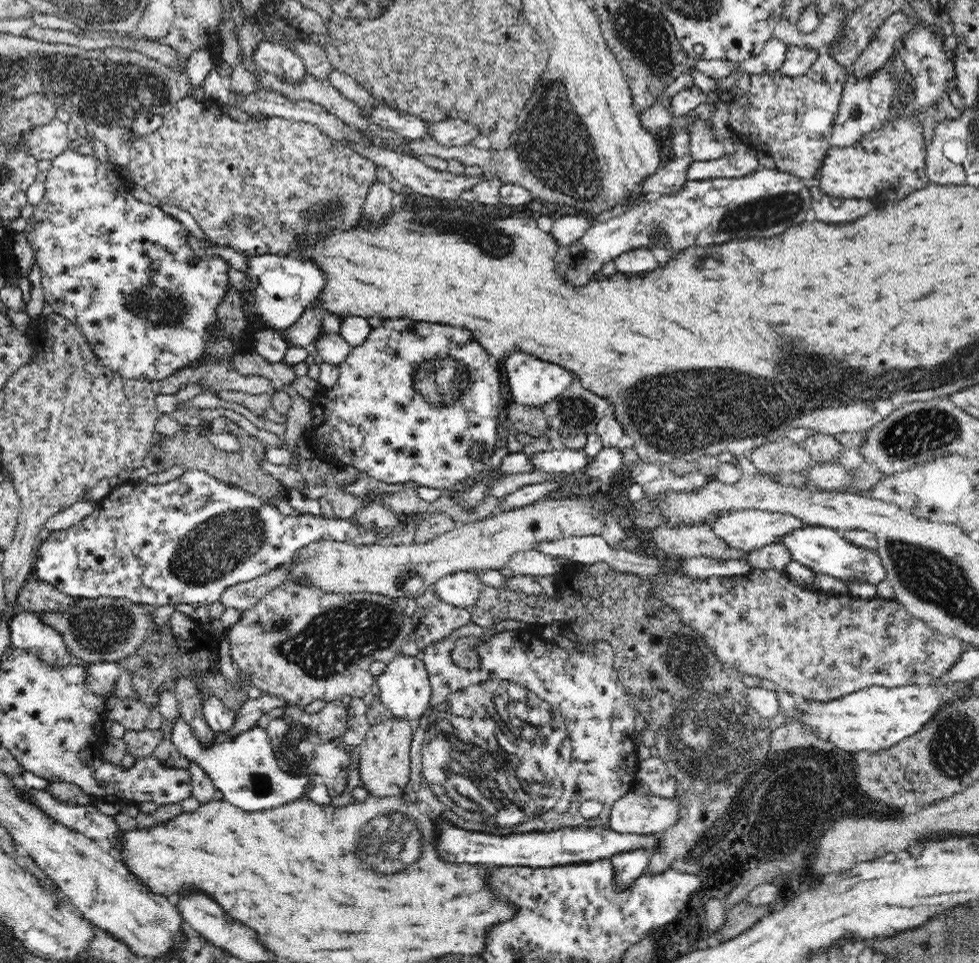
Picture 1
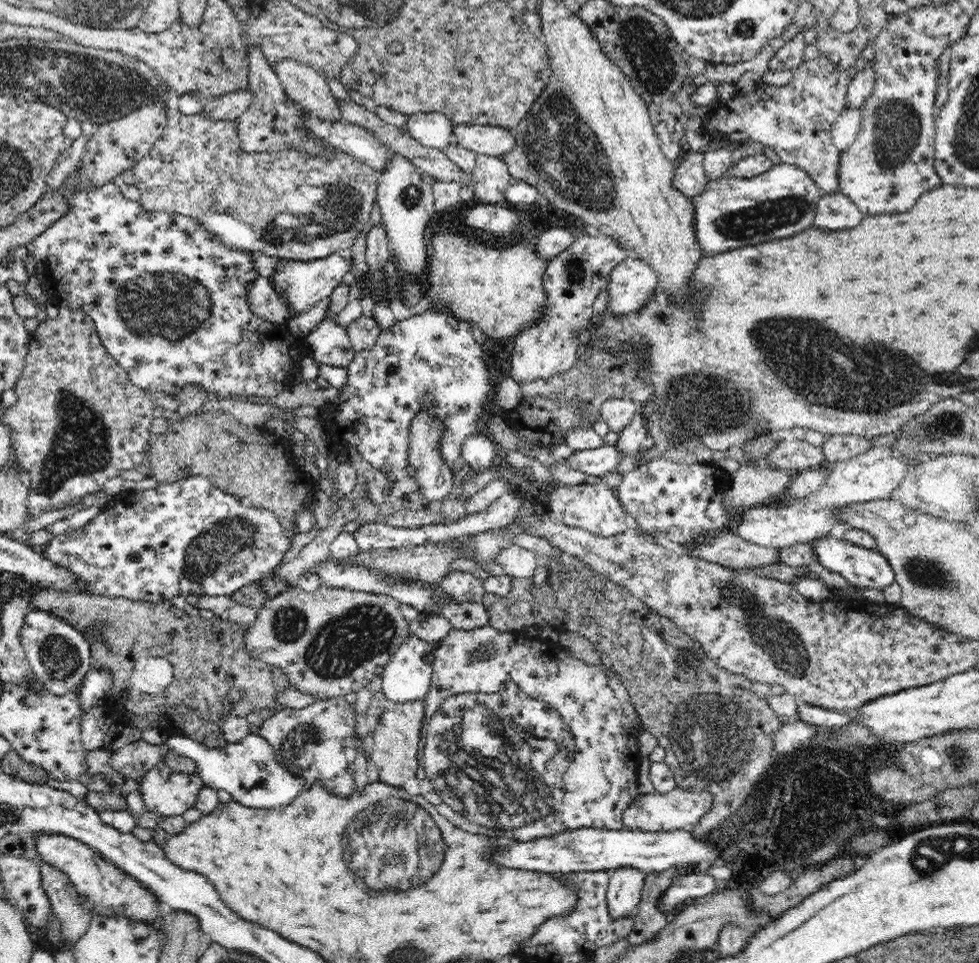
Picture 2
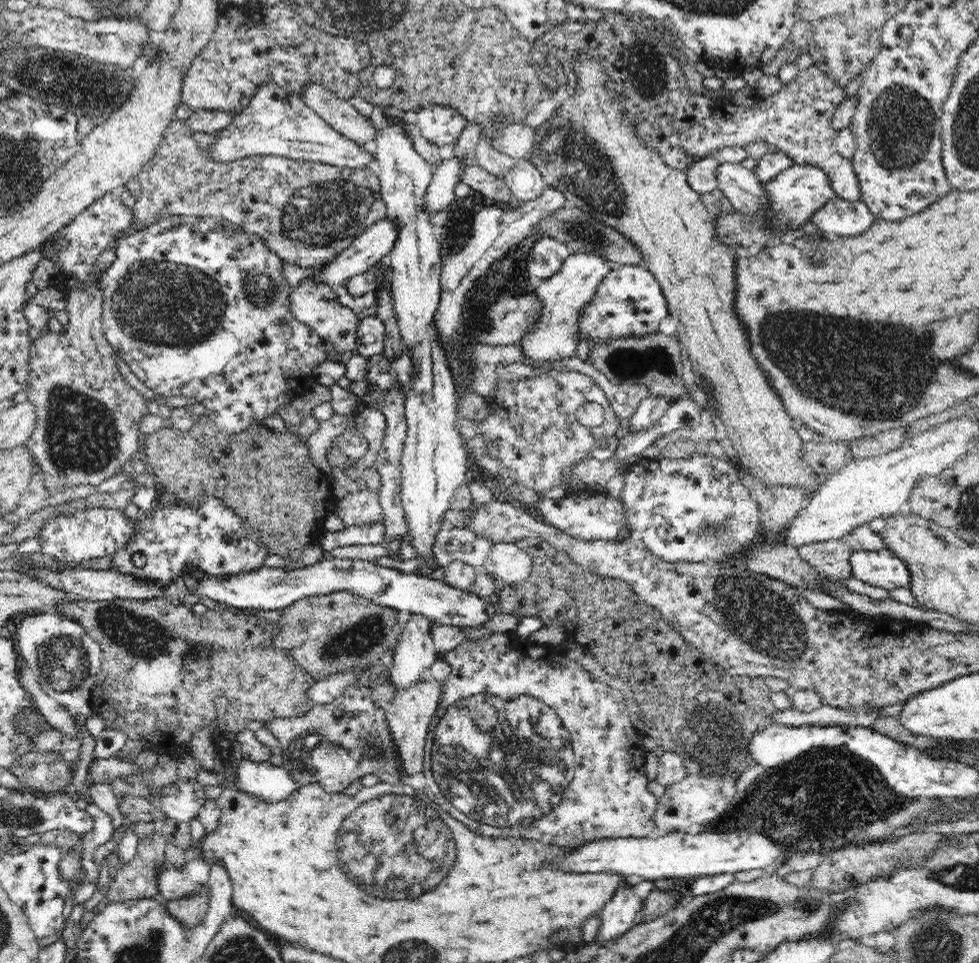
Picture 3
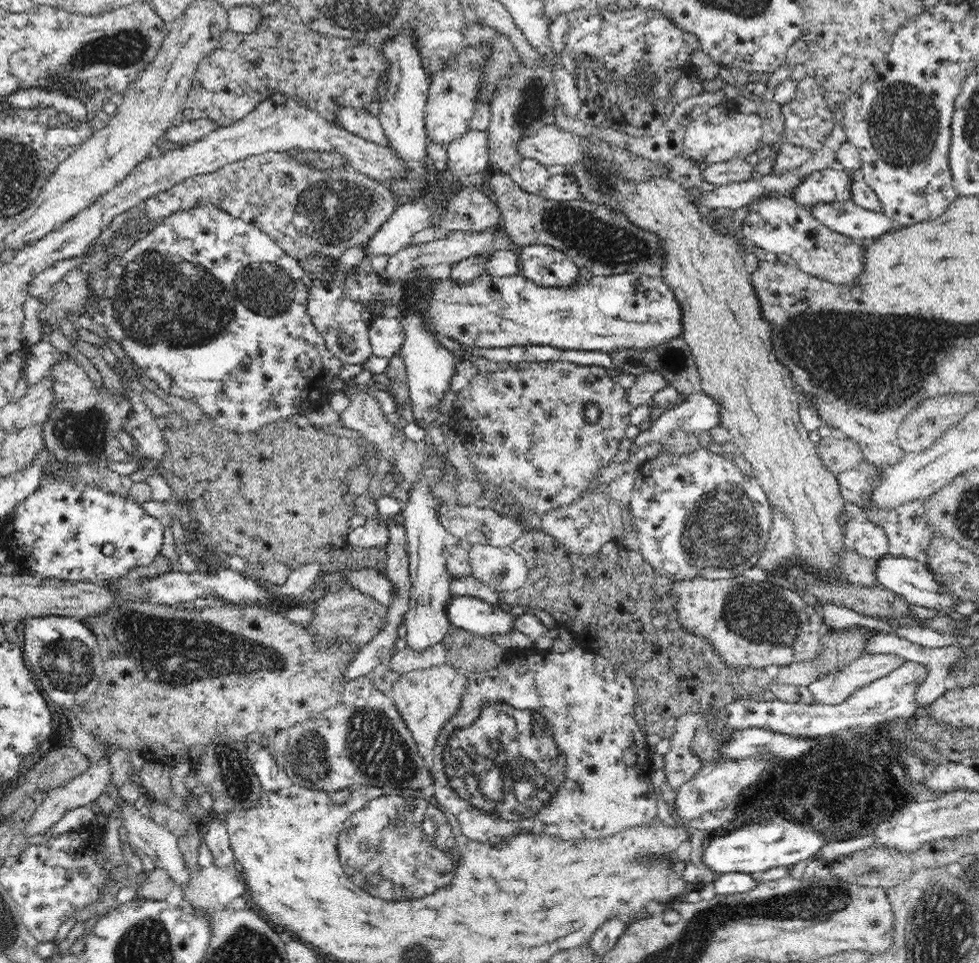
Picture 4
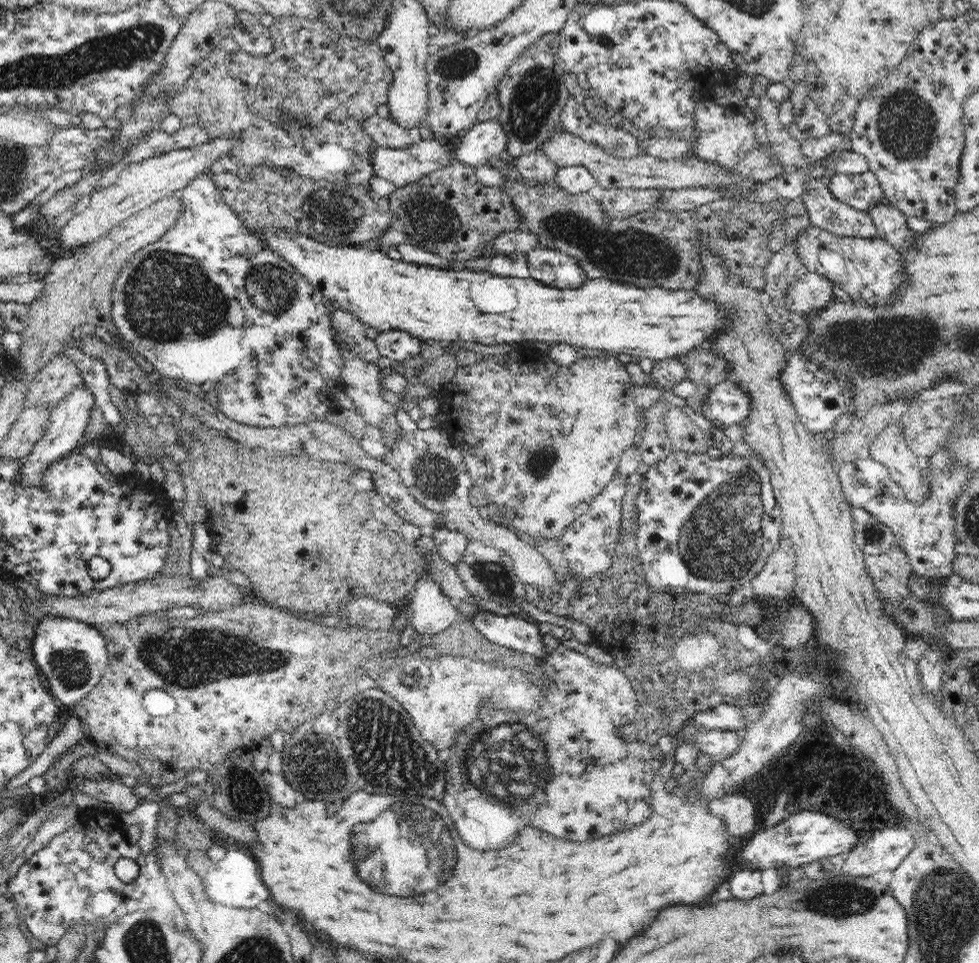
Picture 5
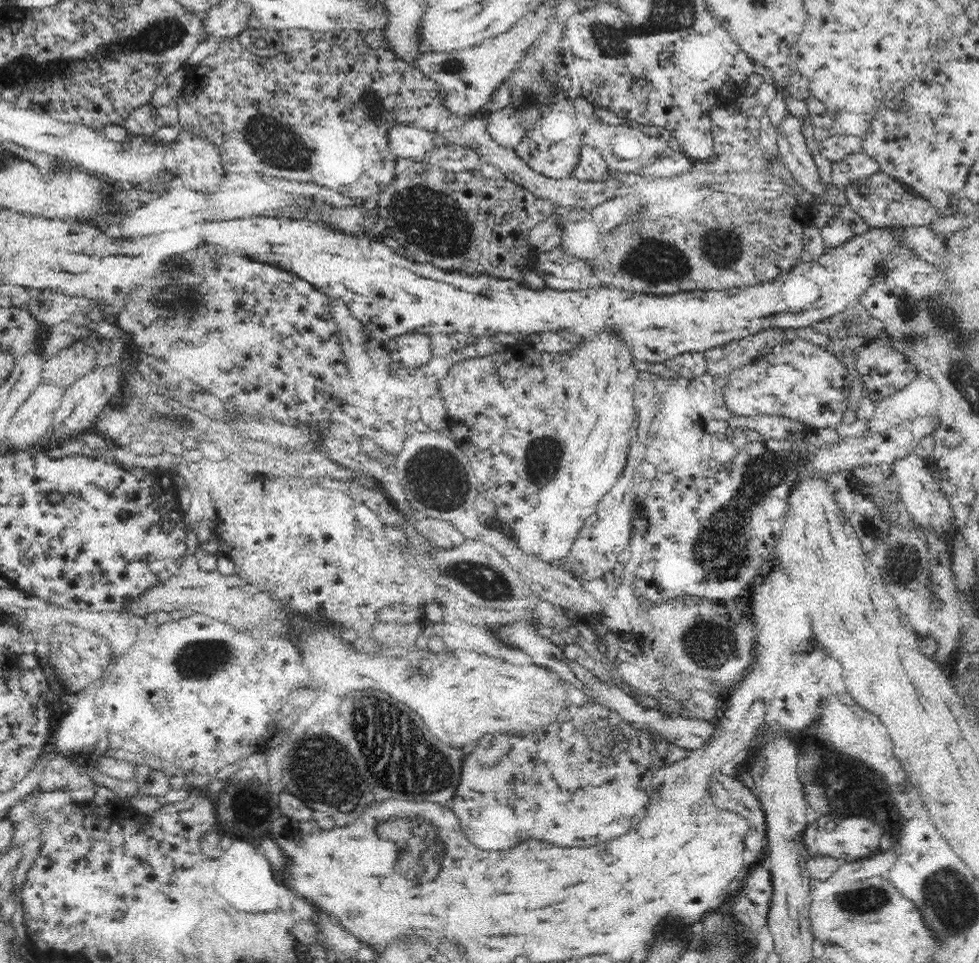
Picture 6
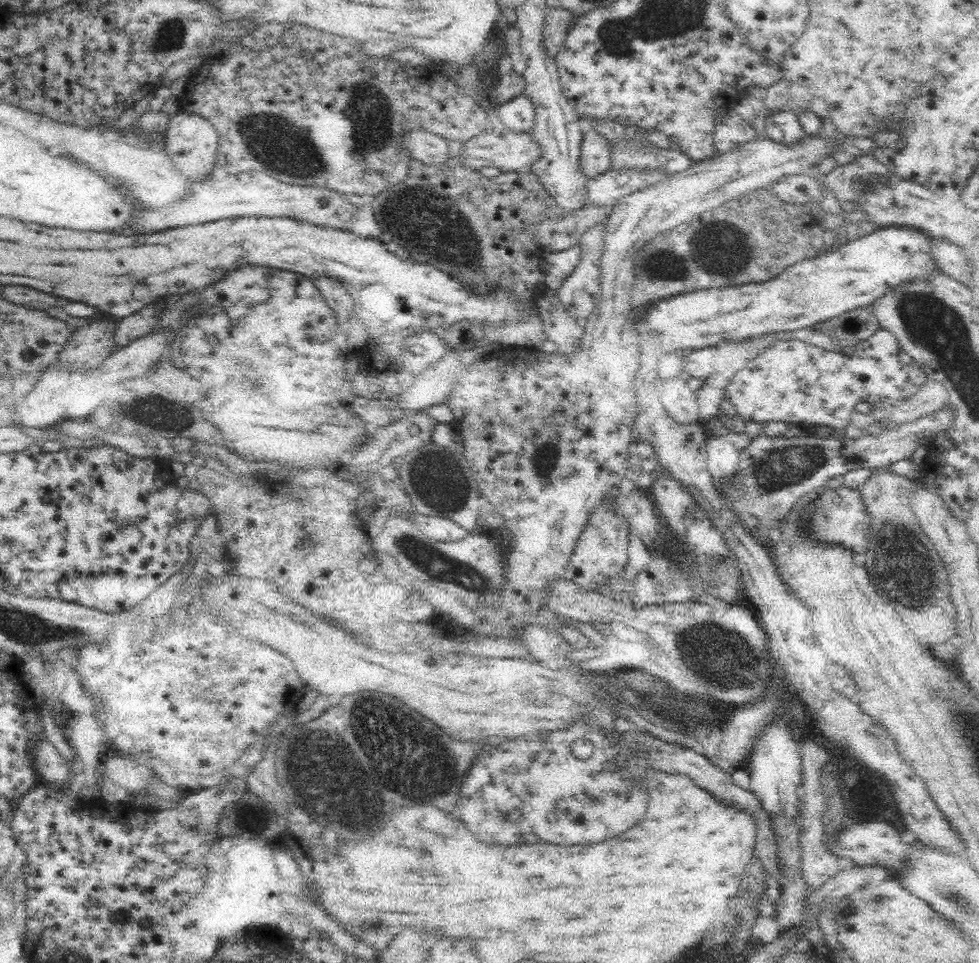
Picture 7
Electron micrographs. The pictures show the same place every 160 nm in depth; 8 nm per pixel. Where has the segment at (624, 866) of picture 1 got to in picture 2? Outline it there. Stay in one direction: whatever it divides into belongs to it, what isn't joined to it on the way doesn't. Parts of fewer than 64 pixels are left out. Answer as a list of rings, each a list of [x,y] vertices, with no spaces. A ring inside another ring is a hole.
[[[618,869],[609,880],[606,904],[612,921],[634,916],[642,900],[645,874],[634,869]]]

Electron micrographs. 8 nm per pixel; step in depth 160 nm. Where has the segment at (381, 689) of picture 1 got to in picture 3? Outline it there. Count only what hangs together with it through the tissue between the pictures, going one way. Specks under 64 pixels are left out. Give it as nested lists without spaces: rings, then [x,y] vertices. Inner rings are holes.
[[[411,613],[406,626],[400,631],[394,646],[394,665],[388,674],[396,688],[402,688],[418,680],[436,658],[433,643],[433,626],[436,624],[425,614]]]

